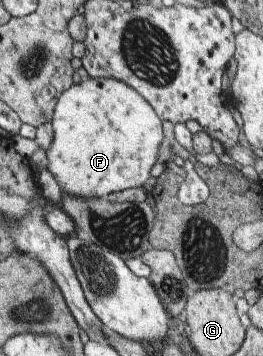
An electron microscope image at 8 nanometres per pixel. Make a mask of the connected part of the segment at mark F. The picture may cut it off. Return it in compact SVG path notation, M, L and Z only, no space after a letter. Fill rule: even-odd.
M89 78L87 81L81 81L79 85L69 87L69 89L59 97L50 124L52 125L54 137L51 146L46 150L46 169L51 172L51 175L55 178L57 184L59 184L63 194L77 198L104 198L114 192L143 187L144 183L150 177L151 168L157 162L157 152L164 140L162 120L157 116L153 107L151 107L151 105L131 87L128 87L125 83L114 78Z

